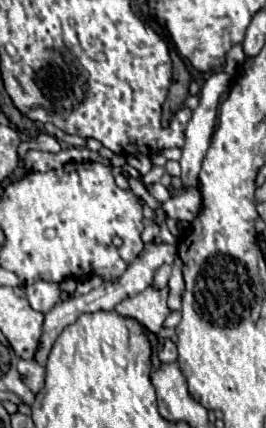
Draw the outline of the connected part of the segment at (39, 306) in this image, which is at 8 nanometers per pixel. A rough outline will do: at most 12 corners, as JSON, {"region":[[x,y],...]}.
{"region":[[56,282],[28,286],[30,306],[46,314],[60,300]]}

